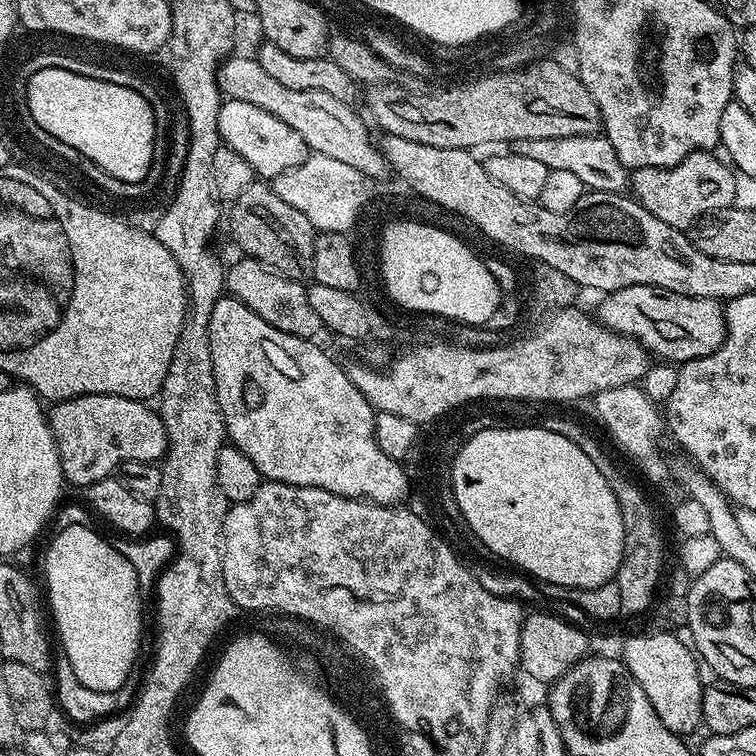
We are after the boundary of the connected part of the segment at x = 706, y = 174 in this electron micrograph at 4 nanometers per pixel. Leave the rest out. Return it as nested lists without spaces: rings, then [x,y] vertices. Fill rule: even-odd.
[[[715,151],[691,152],[669,168],[634,168],[630,172],[630,192],[654,218],[681,230],[699,225],[711,212],[731,208],[736,202],[737,173]]]

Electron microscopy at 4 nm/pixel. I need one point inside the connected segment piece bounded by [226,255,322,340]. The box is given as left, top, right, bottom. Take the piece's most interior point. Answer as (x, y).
(283, 302)

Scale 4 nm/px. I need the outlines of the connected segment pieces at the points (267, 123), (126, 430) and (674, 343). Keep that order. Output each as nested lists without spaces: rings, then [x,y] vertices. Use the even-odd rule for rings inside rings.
[[[225,99],[218,110],[218,134],[221,145],[234,150],[234,154],[242,154],[253,173],[260,178],[274,178],[294,166],[302,166],[310,155],[310,149],[298,130],[286,126],[282,118],[274,118],[274,114],[266,114],[262,106],[250,102]]]
[[[110,394],[75,396],[51,405],[47,413],[48,425],[60,455],[64,479],[87,490],[99,480],[109,479],[119,464],[163,461],[168,451],[168,435],[159,411],[143,400],[131,400]]]
[[[626,286],[601,300],[600,309],[594,312],[597,321],[618,335],[637,340],[653,357],[677,366],[714,354],[728,333],[724,304],[718,300],[674,294],[655,286]]]

